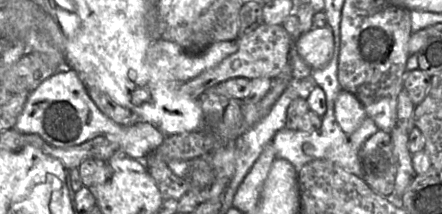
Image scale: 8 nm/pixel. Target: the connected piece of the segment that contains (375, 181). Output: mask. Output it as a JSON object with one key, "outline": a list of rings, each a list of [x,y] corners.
{"outline":[[[378,130],[360,149],[363,179],[378,194],[390,197],[394,193],[397,160],[393,153],[391,134]]]}

